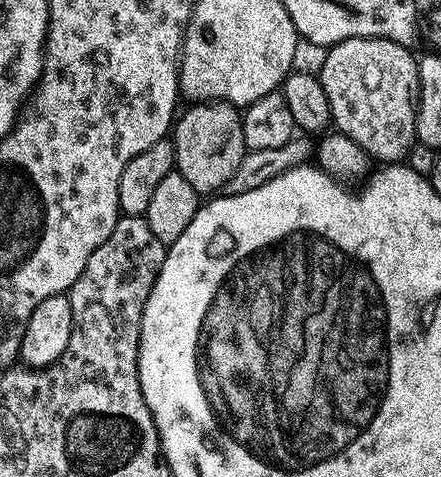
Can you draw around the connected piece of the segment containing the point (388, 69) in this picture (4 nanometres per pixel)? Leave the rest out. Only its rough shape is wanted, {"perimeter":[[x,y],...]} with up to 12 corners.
{"perimeter":[[346,39],[317,78],[338,134],[395,165],[417,142],[419,65]]}

